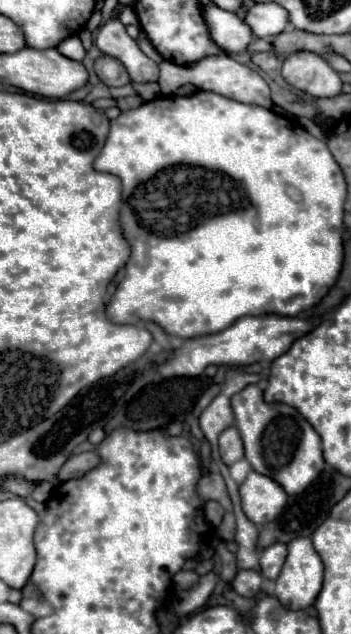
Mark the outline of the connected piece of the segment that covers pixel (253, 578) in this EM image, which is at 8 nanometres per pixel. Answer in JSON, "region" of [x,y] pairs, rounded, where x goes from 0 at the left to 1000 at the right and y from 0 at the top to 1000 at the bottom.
{"region":[[[681,899],[670,915],[658,918],[664,931],[698,943],[726,943],[744,937],[744,921],[749,921],[749,912],[738,902],[726,899]]]}

